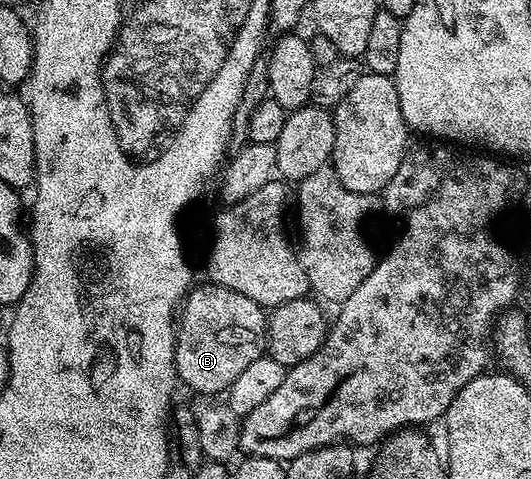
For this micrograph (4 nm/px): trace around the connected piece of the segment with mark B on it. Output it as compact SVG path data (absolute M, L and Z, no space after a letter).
M213 283L195 284L187 293L180 309L180 320L176 325L174 343L174 366L178 372L178 381L198 393L222 393L229 390L230 385L238 378L244 367L256 363L266 352L266 326L268 313L261 305L257 305L248 295L240 295L228 287L220 287Z

